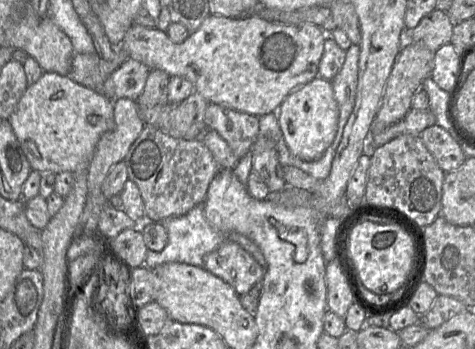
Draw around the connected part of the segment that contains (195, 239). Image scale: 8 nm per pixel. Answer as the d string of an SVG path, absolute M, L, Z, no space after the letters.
M203 203L196 205L186 214L172 217L161 222L166 228L168 241L164 249L160 252L147 250L145 266L154 269L157 266L168 262L186 263L193 266L202 267L203 258L208 253L219 248L224 242L232 241L239 244L261 265L266 272L268 264L260 248L249 238L236 232L222 233L214 229L206 220Z

